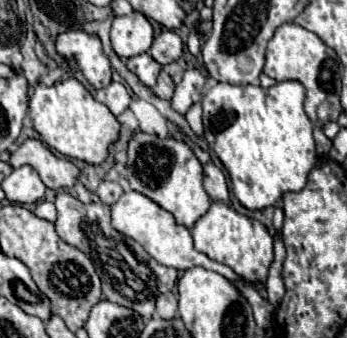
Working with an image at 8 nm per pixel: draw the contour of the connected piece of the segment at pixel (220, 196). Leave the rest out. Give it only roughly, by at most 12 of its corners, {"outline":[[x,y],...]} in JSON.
{"outline":[[207,163],[203,185],[215,201],[229,199],[223,171]]}

